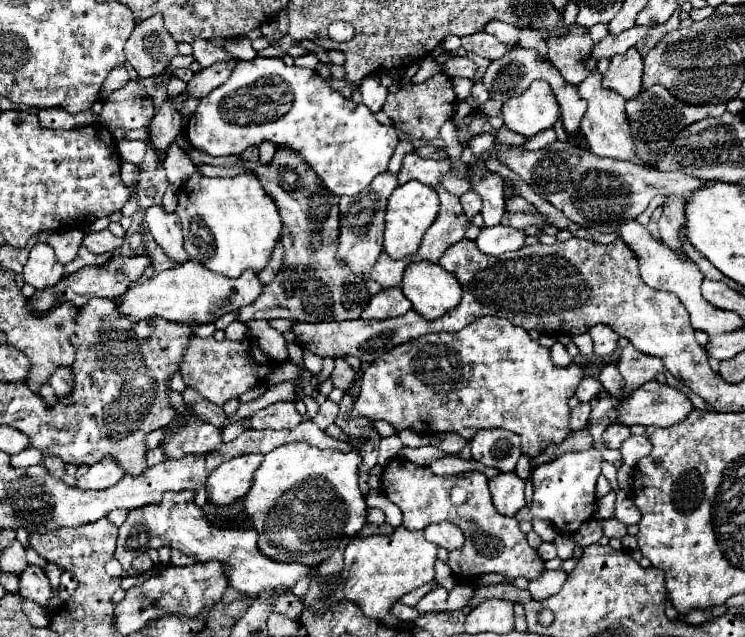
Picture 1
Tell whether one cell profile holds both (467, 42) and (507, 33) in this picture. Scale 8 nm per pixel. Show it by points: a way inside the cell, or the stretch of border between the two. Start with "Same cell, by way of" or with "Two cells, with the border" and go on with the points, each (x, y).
Two cells, with the border (484, 30), (486, 33), (489, 33), (490, 35), (495, 35), (495, 38), (498, 38), (500, 41), (503, 41), (510, 48)

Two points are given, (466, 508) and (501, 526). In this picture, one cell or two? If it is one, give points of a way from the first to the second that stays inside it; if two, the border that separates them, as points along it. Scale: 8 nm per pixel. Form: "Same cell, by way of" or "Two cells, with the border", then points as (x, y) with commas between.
Same cell, by way of (483, 521)

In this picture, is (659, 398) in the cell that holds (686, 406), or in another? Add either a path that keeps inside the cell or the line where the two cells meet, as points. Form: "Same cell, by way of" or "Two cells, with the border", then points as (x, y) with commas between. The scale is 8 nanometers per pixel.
Same cell, by way of (673, 402)

